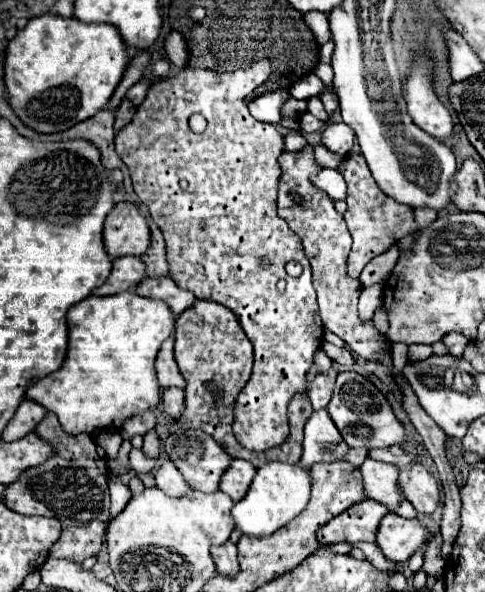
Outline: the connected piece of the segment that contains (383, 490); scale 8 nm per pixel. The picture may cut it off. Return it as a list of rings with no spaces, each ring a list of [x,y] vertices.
[[[365,459],[359,467],[363,475],[365,497],[385,505],[391,513],[397,513],[407,519],[417,519],[417,511],[407,499],[401,499],[397,491],[397,469],[393,465],[385,465],[381,461]]]

